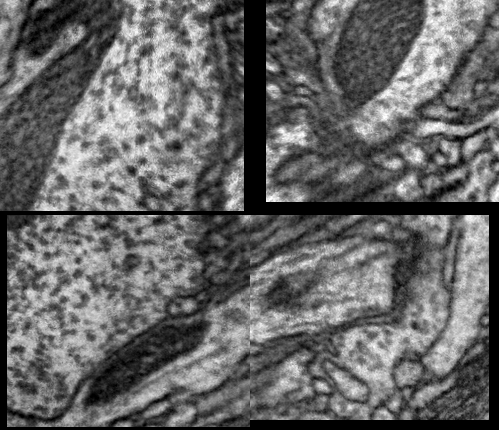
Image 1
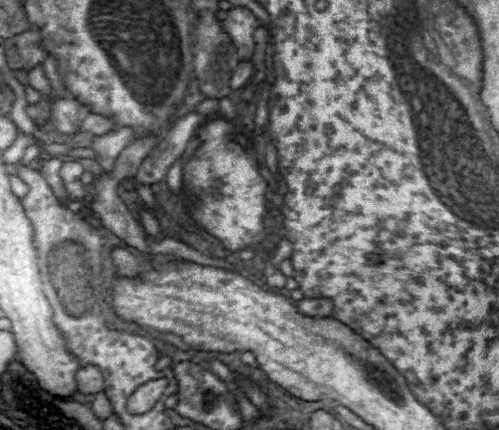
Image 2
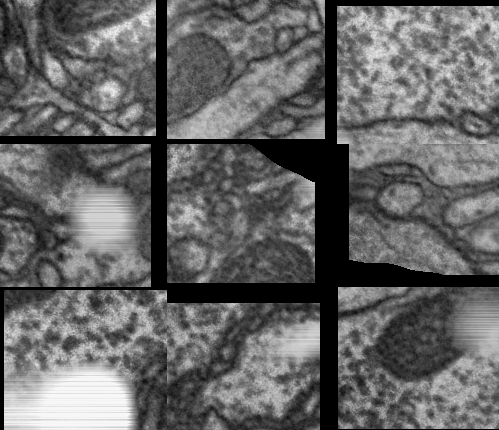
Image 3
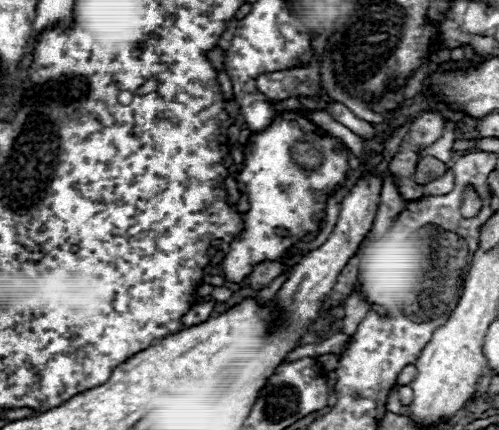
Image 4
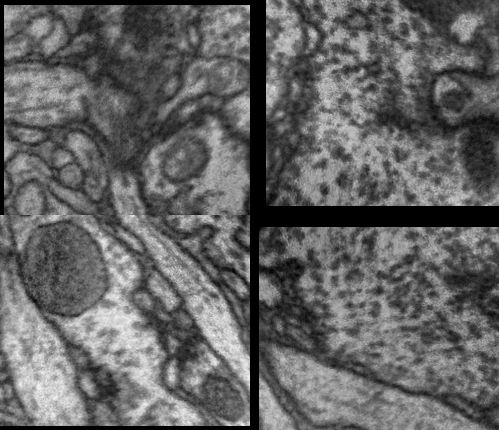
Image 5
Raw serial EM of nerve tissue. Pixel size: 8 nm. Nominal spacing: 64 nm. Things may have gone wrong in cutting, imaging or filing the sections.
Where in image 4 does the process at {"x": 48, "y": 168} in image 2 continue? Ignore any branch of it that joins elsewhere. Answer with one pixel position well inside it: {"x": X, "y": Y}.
{"x": 438, "y": 187}

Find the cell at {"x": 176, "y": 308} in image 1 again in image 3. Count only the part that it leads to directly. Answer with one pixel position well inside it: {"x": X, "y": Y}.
{"x": 477, "y": 126}

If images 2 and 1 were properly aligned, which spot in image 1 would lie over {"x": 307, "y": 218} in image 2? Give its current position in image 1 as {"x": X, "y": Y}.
{"x": 192, "y": 220}

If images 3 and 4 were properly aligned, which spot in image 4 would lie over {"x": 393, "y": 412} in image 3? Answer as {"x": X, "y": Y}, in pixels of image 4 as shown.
{"x": 40, "y": 256}

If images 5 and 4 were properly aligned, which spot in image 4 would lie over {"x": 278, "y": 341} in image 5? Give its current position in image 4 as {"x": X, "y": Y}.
{"x": 228, "y": 317}

